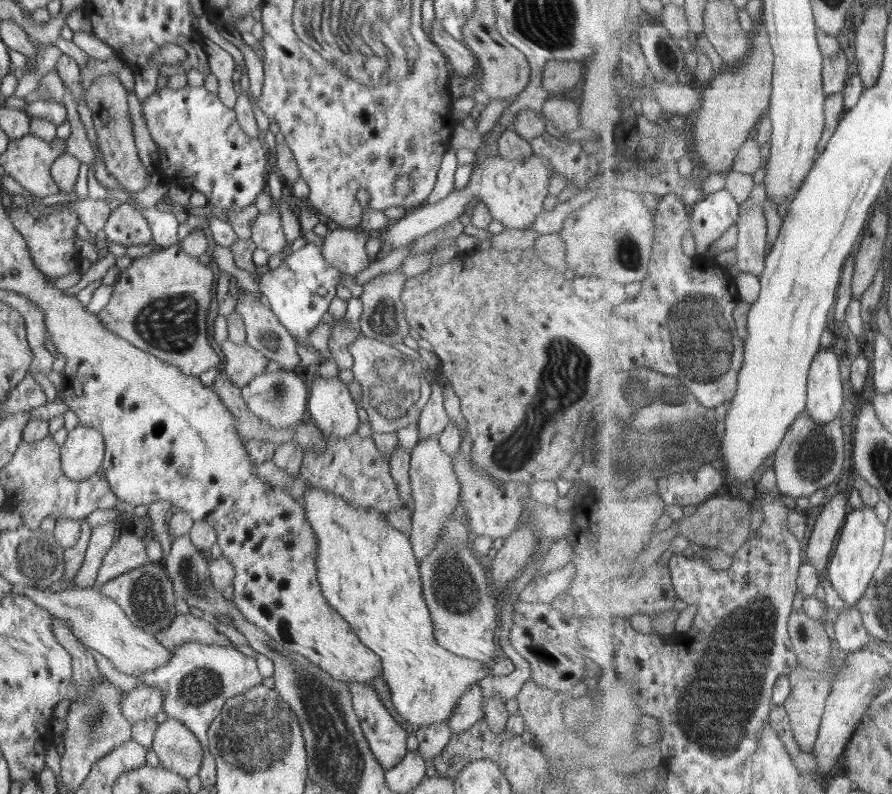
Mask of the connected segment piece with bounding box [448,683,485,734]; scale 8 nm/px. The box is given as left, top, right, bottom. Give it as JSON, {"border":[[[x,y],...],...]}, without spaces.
{"border":[[[474,683],[468,687],[468,691],[458,699],[456,707],[452,709],[449,718],[449,727],[452,733],[460,734],[468,730],[472,725],[482,718],[485,713],[482,708],[482,687],[479,683]]]}

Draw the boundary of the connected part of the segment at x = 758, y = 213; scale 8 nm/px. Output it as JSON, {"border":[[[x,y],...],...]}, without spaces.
{"border":[[[756,201],[743,203],[742,216],[736,247],[739,258],[738,268],[757,275],[764,274],[767,269],[768,244],[770,242],[769,220],[765,205]]]}

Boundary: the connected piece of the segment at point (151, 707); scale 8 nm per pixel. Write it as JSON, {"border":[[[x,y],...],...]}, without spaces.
{"border":[[[140,684],[134,690],[122,692],[120,709],[122,709],[122,715],[135,724],[155,717],[162,711],[162,704],[164,704],[164,693],[160,687]]]}

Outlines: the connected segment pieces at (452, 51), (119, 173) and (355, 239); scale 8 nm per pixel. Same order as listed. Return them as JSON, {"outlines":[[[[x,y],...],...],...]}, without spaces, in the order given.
{"outlines":[[[[432,20],[430,28],[433,44],[446,56],[448,56],[449,66],[460,73],[460,75],[470,75],[477,70],[477,59],[465,44],[457,42],[445,31],[440,21]]],[[[116,76],[106,80],[99,80],[90,87],[86,93],[86,104],[92,112],[94,130],[98,135],[99,147],[104,155],[103,161],[110,174],[123,186],[126,191],[141,191],[150,181],[150,173],[144,168],[138,157],[138,149],[134,143],[132,131],[133,122],[129,116],[128,92],[124,86],[117,82]]],[[[356,228],[328,230],[321,247],[323,258],[341,273],[354,276],[372,262],[366,252],[369,237]]]]}

